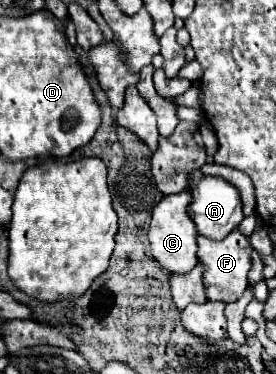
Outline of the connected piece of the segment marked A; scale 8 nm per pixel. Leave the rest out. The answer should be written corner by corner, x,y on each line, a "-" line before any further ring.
194,171
190,173
190,185
188,185
190,193
192,193
192,203
190,203
190,217
196,223
196,229
200,235
206,235
210,239
224,239
228,233
232,233
240,221
244,219
242,213
242,199
238,189
228,183
222,177
212,177
212,175
204,175
202,171

